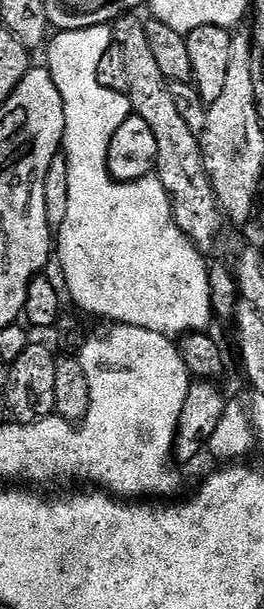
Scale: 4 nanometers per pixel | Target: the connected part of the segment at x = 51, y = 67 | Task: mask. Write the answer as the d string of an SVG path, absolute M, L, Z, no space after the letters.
M105 26L60 31L46 48L45 66L65 105L61 151L68 161L69 213L57 232L57 259L59 255L59 267L63 270L67 291L81 310L112 319L110 322L115 325L149 329L168 337L207 331L213 320L209 263L203 260L206 259L204 252L180 229L165 185L155 173L128 183L120 183L111 176L107 158L113 133L117 133L133 113L130 98L122 90L110 91L99 80L99 66L112 47L113 31L110 26Z

